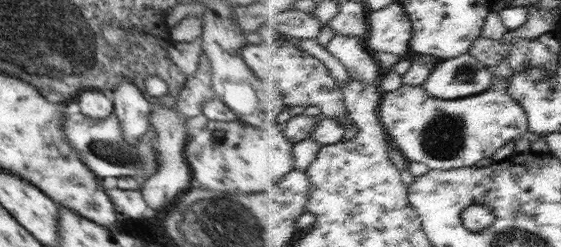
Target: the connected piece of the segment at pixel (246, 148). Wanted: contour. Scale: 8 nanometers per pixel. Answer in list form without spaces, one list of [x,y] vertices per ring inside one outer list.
[[[237,119],[232,122],[209,120],[206,127],[192,131],[185,146],[193,183],[220,192],[249,194],[282,185],[297,168],[295,144],[279,126],[258,128]]]

